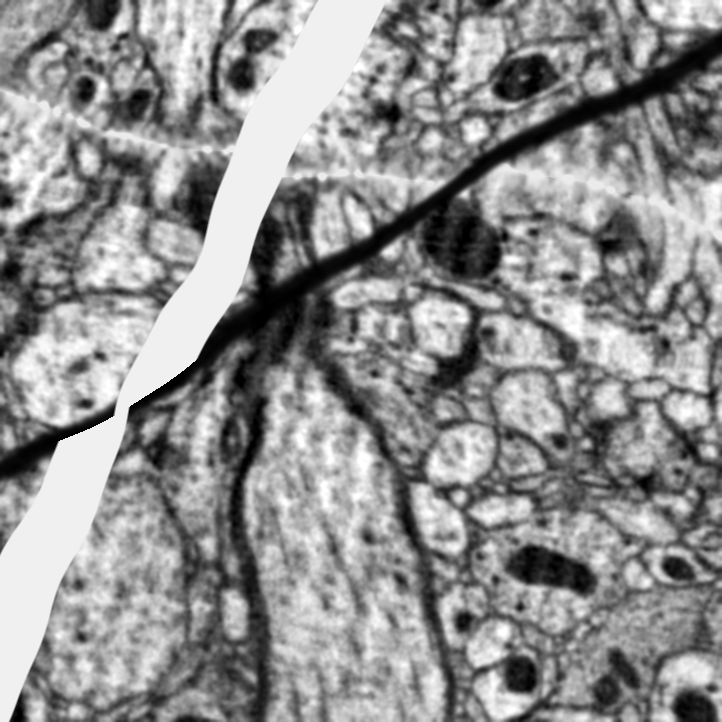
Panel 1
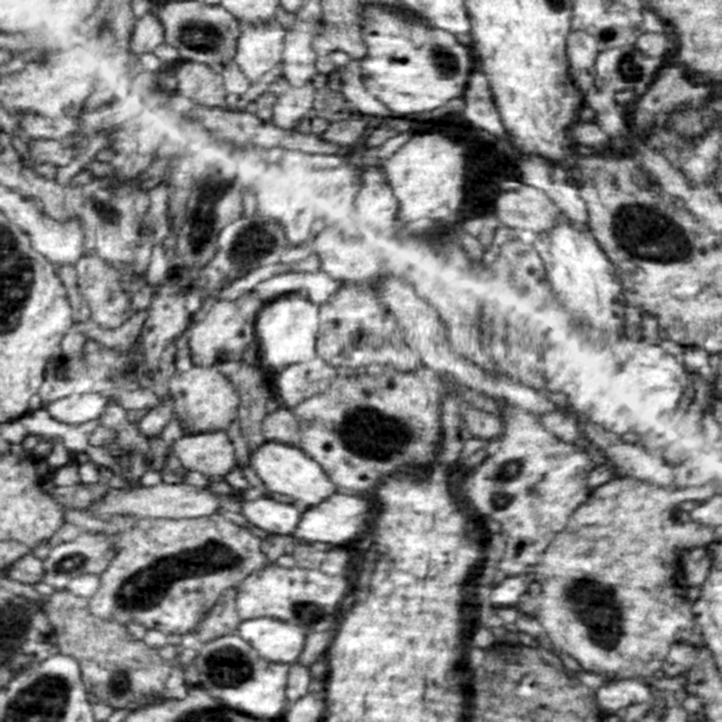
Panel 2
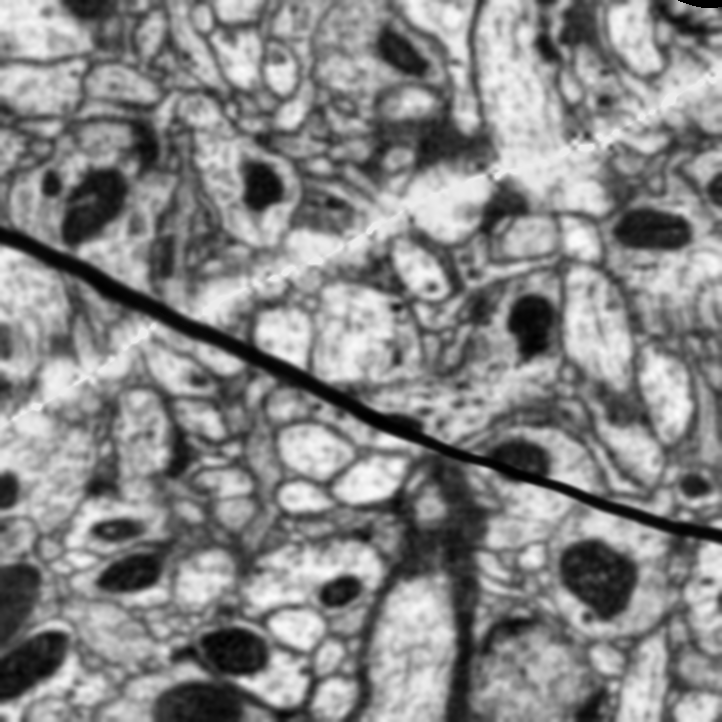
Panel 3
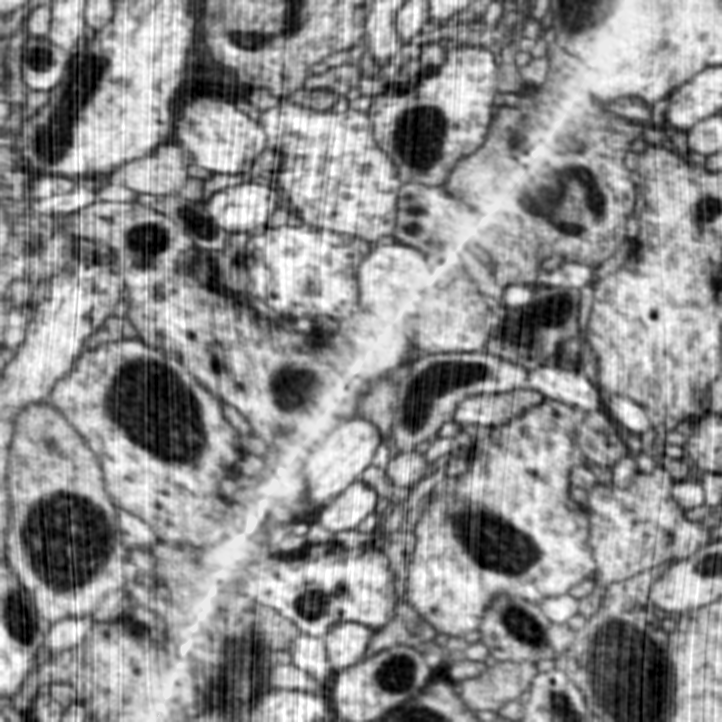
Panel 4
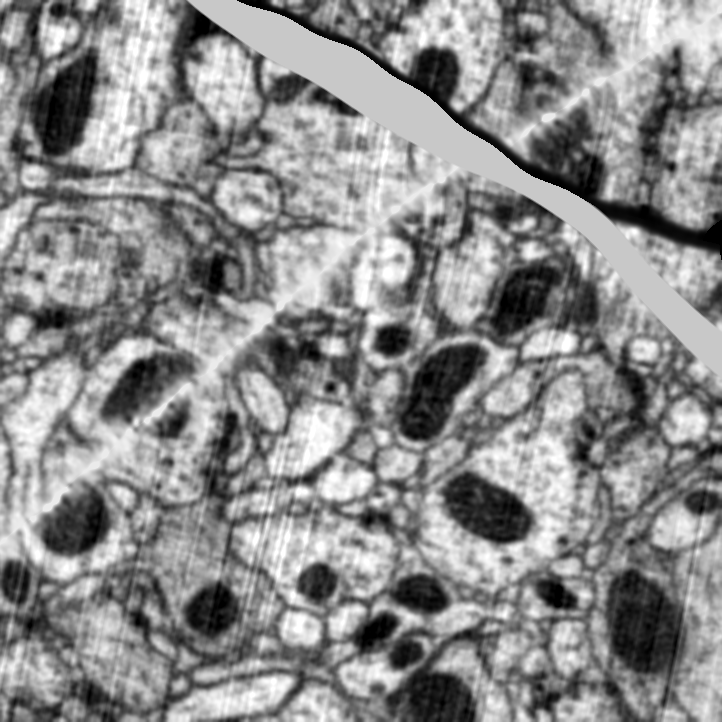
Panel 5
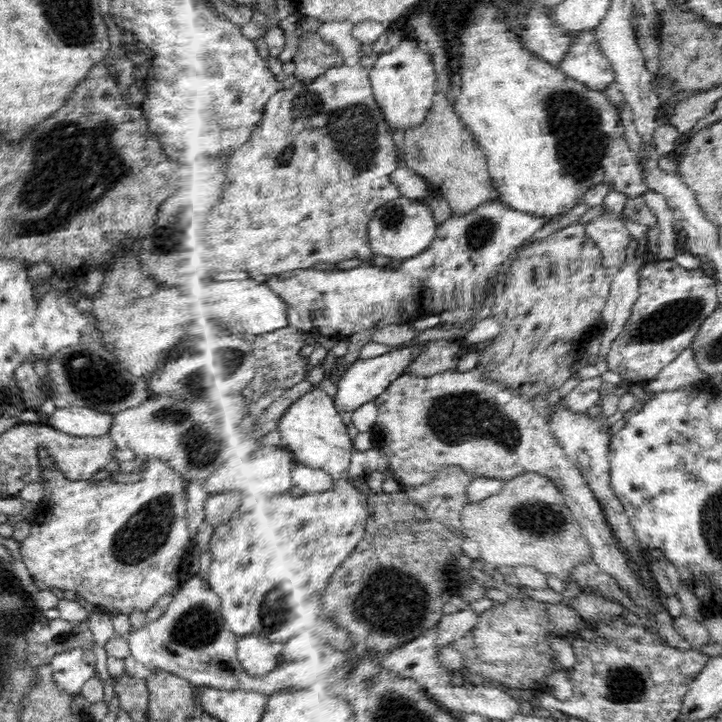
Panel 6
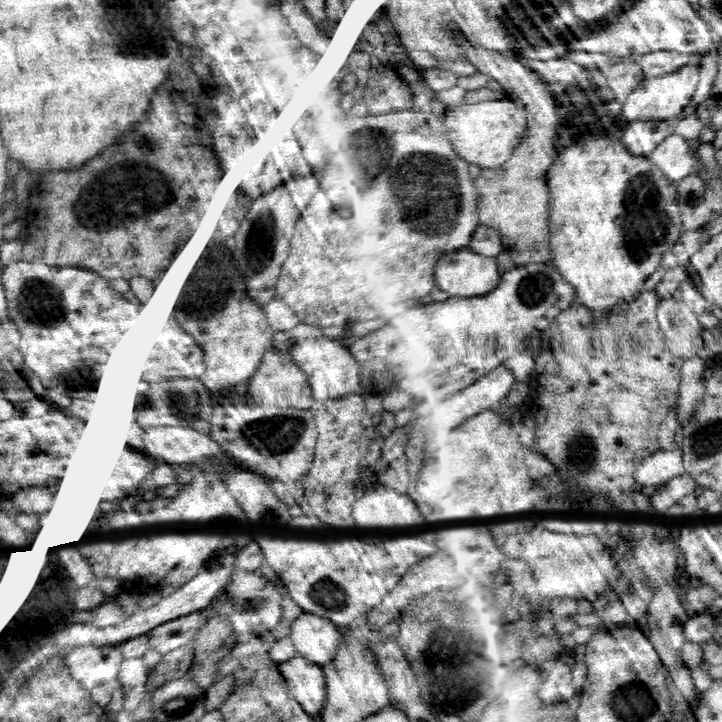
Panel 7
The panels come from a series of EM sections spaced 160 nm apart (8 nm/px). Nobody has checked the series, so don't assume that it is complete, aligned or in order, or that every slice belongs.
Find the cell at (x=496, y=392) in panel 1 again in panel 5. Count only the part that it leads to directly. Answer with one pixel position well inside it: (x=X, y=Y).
(x=466, y=273)

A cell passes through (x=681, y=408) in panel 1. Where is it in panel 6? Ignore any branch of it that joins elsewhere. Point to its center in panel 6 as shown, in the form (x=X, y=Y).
(x=77, y=422)

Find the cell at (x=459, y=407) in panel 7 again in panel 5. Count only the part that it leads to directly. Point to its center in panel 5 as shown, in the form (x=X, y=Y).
(x=258, y=391)

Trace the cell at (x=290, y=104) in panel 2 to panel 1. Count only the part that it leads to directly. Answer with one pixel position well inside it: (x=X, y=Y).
(x=538, y=261)

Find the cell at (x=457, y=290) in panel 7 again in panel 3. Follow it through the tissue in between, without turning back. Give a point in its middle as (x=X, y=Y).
(x=426, y=276)

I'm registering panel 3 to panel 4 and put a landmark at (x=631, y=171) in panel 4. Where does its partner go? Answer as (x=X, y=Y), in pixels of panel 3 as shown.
(x=18, y=171)

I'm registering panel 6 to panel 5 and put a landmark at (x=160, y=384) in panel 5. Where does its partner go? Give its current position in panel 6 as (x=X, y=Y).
(x=456, y=407)

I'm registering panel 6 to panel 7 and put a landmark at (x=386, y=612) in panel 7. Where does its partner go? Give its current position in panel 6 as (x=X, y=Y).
(x=325, y=585)

